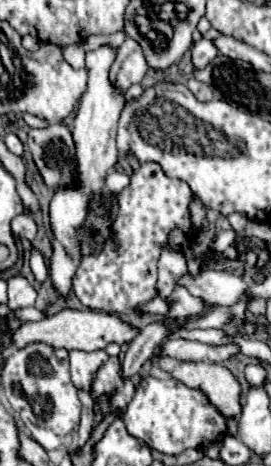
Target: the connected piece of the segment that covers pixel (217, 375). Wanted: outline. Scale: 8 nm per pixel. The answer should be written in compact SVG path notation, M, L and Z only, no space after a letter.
M158 357L156 365L188 387L198 387L204 391L210 403L214 403L214 407L218 407L224 417L240 417L240 383L226 367L216 363L192 363L166 357Z

